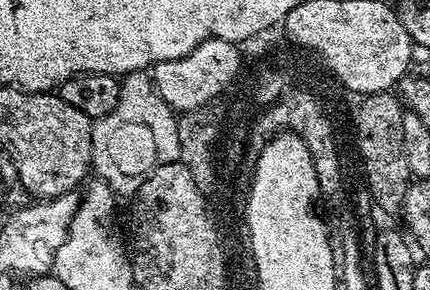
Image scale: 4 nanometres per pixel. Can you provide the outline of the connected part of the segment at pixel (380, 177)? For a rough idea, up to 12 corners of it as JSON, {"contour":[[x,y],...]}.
{"contour":[[399,94],[366,95],[360,146],[372,189],[401,214],[412,179]]}

